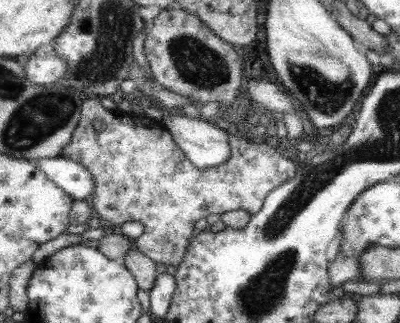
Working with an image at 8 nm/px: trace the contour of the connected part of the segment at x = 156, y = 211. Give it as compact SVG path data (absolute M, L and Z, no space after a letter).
M100 97L85 101L82 119L75 129L73 142L64 150L63 157L81 162L91 172L93 193L89 198L93 215L111 225L121 225L125 221L139 221L143 232L131 240L132 249L139 250L155 263L177 267L182 263L190 239L196 234L195 221L211 215L242 209L250 215L261 211L266 195L289 181L298 165L282 157L271 147L263 143L250 143L243 133L228 133L229 160L217 167L197 169L186 155L179 150L174 138L159 123L153 126L141 125L139 119L133 119L133 112L126 113L119 109L106 109L100 104Z

